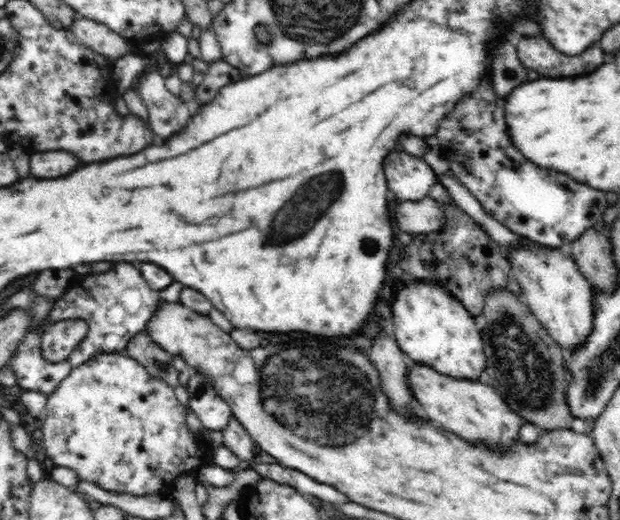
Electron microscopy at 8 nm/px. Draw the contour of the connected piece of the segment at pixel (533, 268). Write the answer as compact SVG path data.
M531 241L513 246L506 258L510 263L510 274L520 285L521 300L532 309L552 341L571 352L580 346L592 330L594 301L593 288L574 260L560 248L537 245Z

